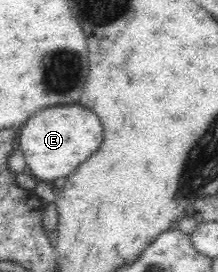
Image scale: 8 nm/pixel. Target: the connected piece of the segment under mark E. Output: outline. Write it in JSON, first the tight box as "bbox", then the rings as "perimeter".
{"bbox":[19,104,102,184],"perimeter":[[[78,104],[42,108],[40,112],[32,114],[19,129],[19,150],[24,155],[28,175],[34,181],[47,184],[73,174],[75,168],[92,156],[102,144],[102,128],[98,118]]]}

